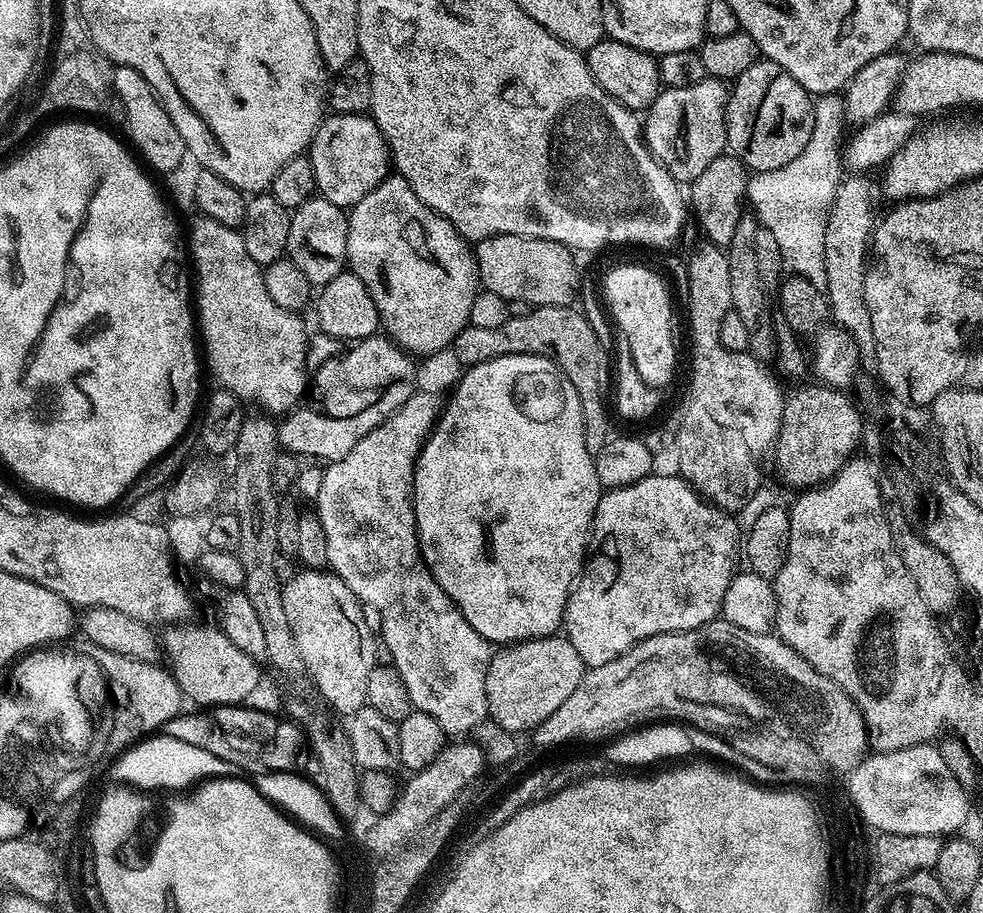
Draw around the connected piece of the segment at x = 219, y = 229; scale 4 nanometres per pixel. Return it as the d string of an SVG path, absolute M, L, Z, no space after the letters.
M200 216L192 224L192 264L196 267L196 276L194 272L194 308L198 313L198 336L202 341L202 356L206 361L206 368L216 375L216 380L221 389L225 392L232 392L237 399L245 405L257 404L260 408L265 408L265 413L280 412L279 414L287 414L301 403L300 400L304 396L304 391L310 388L310 369L306 362L306 350L308 349L308 338L310 335L309 329L304 329L304 320L299 311L292 311L278 306L270 298L270 293L266 290L266 282L264 281L264 274L262 265L254 262L254 258L250 258L250 254L246 254L246 242L243 235L237 229L230 226L222 226L222 222L214 222L209 216Z

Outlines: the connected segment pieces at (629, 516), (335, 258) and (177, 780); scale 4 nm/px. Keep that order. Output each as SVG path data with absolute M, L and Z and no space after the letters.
M653 474L630 486L605 491L600 497L598 510L592 519L592 535L588 538L584 567L576 583L573 584L572 591L568 593L568 601L564 607L562 632L572 643L574 650L578 650L578 658L582 658L582 662L588 668L606 666L606 662L624 655L629 648L635 646L637 640L667 632L689 632L717 619L720 616L722 598L726 598L726 586L730 586L732 577L738 571L736 556L738 560L738 549L742 544L742 528L736 525L736 519L735 515L725 512L723 508L717 508L716 505L708 503L687 480L676 474L673 476Z
M316 194L299 204L291 213L290 238L288 239L287 259L306 276L312 286L323 286L338 273L345 271L348 251L348 212L334 206L334 202Z
M163 734L133 743L127 750L121 751L111 764L112 776L116 779L113 781L120 786L135 788L138 792L144 788L152 788L154 784L184 784L200 774L237 772L240 769L236 764L226 762L206 750L198 750L186 742L178 742L178 738L170 738Z

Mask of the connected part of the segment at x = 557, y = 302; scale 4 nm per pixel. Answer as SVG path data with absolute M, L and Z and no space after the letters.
M502 234L475 241L474 251L476 254L476 275L483 291L498 294L503 300L515 302L517 305L522 302L530 302L538 308L542 306L568 306L573 303L576 287L580 284L580 272L576 269L575 258L577 259L577 257L574 255L573 249L568 248L565 244L542 238Z

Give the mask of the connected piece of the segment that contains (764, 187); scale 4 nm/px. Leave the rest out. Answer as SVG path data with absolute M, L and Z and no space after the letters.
M828 92L813 101L814 129L810 142L793 161L778 170L753 173L746 193L757 221L772 234L785 262L795 275L804 276L819 292L827 291L825 232L833 209L834 194L842 179L841 142L847 108L841 93Z

